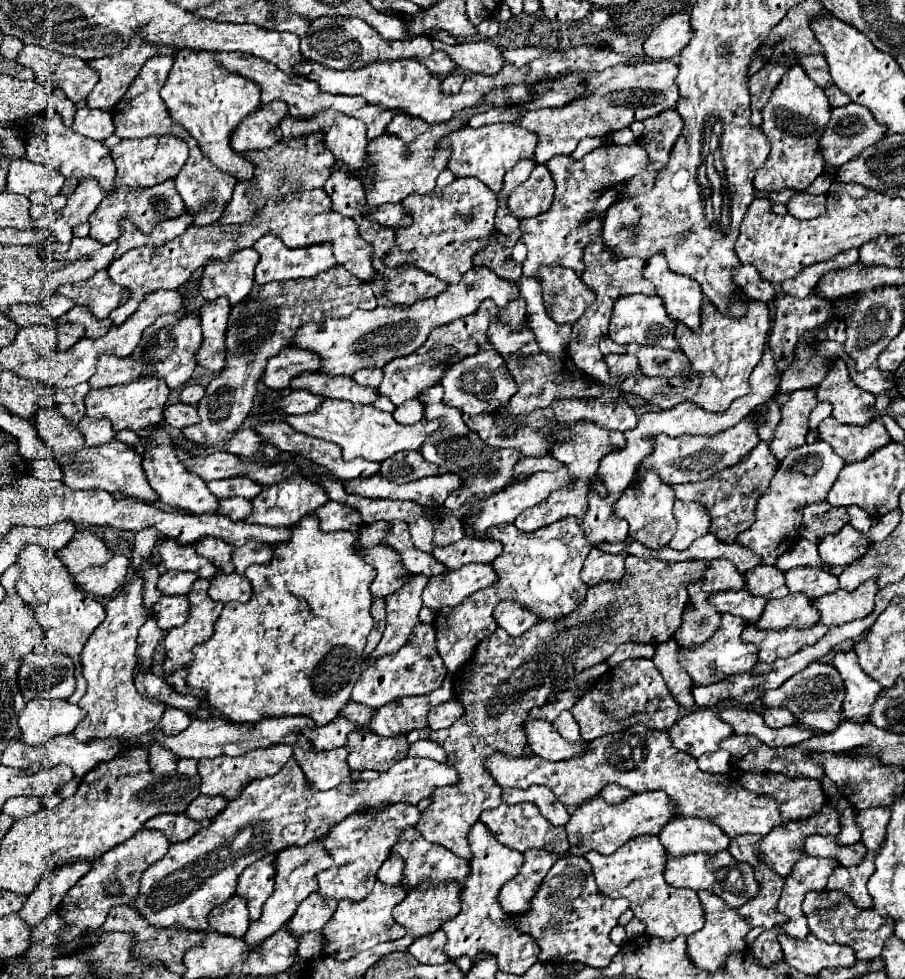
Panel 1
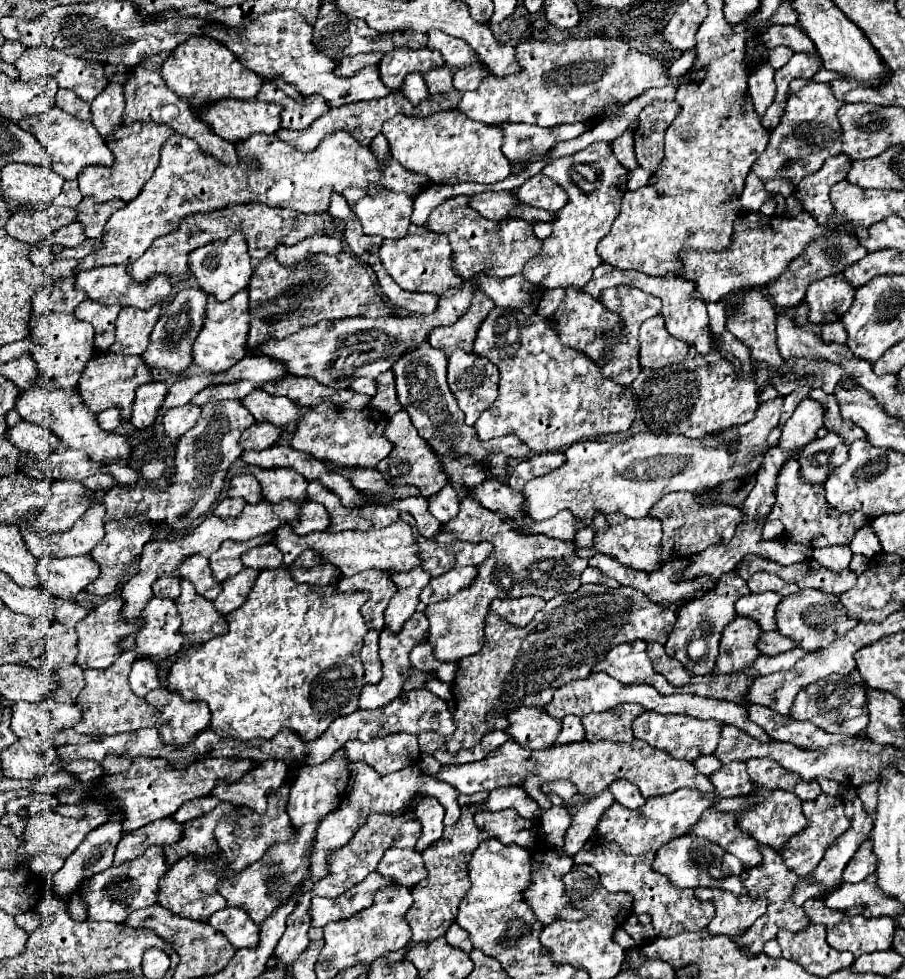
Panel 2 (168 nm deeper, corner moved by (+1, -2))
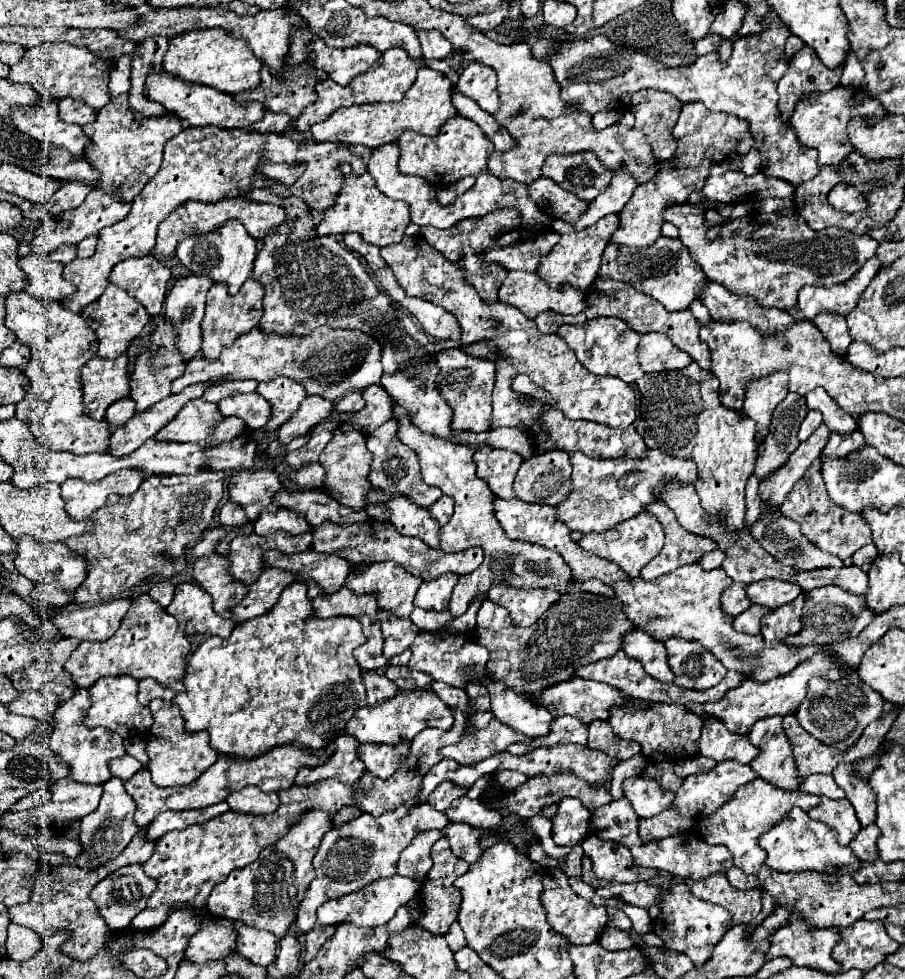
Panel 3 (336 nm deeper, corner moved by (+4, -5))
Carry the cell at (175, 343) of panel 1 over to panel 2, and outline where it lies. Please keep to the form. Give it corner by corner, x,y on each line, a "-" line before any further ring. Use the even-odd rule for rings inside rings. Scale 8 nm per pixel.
185,288
181,290
173,302
167,306
171,308
171,312
165,312
159,322
155,324
151,338
149,338
149,346
147,350
141,354
141,360
149,366
149,368
157,368
157,370
167,370
179,378
185,376
185,372
189,370
189,366
193,364
193,356
191,356
191,346
195,342
195,338
201,332
203,320
205,320
205,304
207,304
207,294
199,288

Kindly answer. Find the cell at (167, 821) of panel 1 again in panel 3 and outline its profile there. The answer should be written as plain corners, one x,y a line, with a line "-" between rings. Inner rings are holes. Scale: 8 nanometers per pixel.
142,831
130,841
130,845
112,861
108,861
106,865
100,865
98,869
80,869
76,865
62,865
62,867
50,867
50,865
40,865
38,873
36,873
36,881
32,887
32,897
28,903
24,905
16,905
10,907
10,919
16,925
28,927
32,931
38,933
38,937
42,941
50,939
50,935
54,935
56,931
70,931
70,937
62,943
62,953
68,955
70,959
76,961
88,961
92,959
98,949
102,949
102,945
110,939
110,935
114,933
106,921
102,917
98,917
98,909
96,903
90,899
90,891
92,887
102,881
102,877
114,873
114,869
120,869
124,865
134,865
134,863
144,863
146,859
150,859
150,853
154,851
154,841
142,841

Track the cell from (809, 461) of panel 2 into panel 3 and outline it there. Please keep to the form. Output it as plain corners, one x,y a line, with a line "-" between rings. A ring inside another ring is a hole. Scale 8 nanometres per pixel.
858,429
852,431
852,433
846,433
846,435
832,433
830,439
828,439
828,445
822,451
822,455
826,455
826,457
834,457
834,455
846,457
850,451
860,449
864,443
866,443
866,439

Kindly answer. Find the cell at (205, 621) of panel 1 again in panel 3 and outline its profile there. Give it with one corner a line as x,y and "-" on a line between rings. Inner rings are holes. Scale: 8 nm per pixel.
194,581
176,583
176,593
166,613
176,617
178,627
186,635
200,633
200,635
218,635
226,639
236,627
234,621
230,619
226,621
224,617
214,613
210,595

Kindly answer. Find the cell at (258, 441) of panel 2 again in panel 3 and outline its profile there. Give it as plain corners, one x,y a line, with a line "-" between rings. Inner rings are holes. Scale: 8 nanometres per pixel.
320,395
306,397
306,401
302,401
302,407
282,425
280,443
286,445
296,437
306,435
316,423
320,423
322,419
326,419
330,415
334,405
336,405
334,401
328,401

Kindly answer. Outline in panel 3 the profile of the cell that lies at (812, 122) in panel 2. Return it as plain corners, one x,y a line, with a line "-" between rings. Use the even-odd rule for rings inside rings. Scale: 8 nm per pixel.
838,87
828,93
814,93
806,95
798,105
790,119
792,127
802,145
818,149
818,161
822,165
838,165
846,161
846,157
854,151
850,137
848,137
848,121
854,117
864,119
868,125
874,125
886,117
886,109
880,101
870,97
862,87

